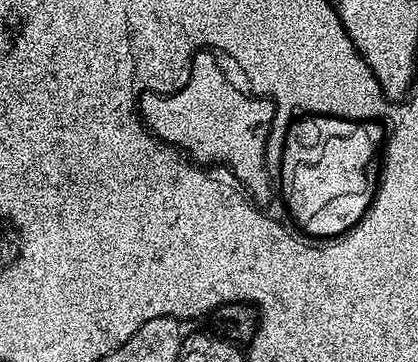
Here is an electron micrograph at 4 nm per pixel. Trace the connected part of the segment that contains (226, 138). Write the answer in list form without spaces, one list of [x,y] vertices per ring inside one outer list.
[[[208,51],[194,54],[190,79],[183,87],[173,93],[142,94],[138,112],[163,144],[178,147],[181,154],[201,166],[225,165],[257,206],[268,207],[274,201],[272,182],[268,179],[268,136],[276,102],[263,95],[244,94],[211,56],[215,57]]]

